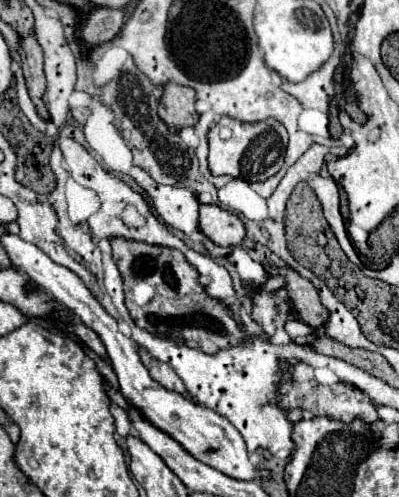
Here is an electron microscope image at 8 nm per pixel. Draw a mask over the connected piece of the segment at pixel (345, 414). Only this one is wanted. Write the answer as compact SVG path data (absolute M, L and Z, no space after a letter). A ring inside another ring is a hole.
M282 364L282 376L284 376L284 384L280 386L280 406L282 408L300 408L304 412L310 412L314 416L330 416L334 420L340 420L340 422L352 422L356 418L364 420L366 424L372 424L378 420L378 414L376 414L376 406L364 398L362 394L358 394L356 390L352 390L350 386L346 384L332 384L332 386L322 386L318 384L318 380L314 378L314 368L312 366L306 366L306 364L296 364L296 366L286 366Z

